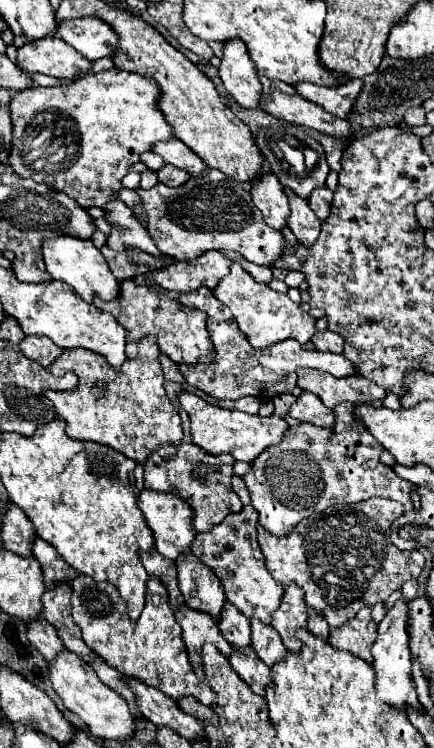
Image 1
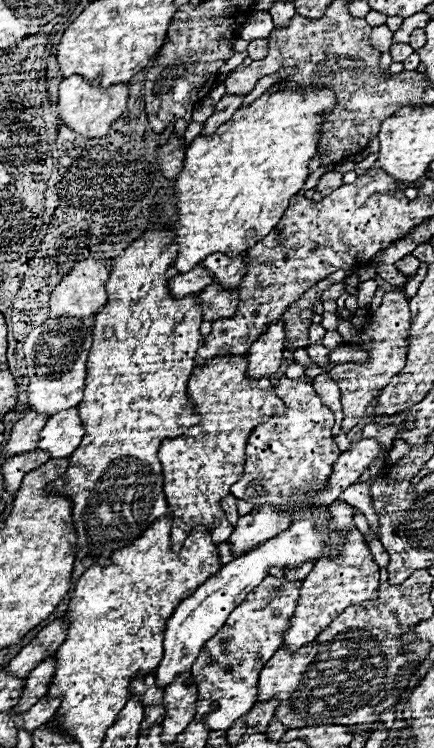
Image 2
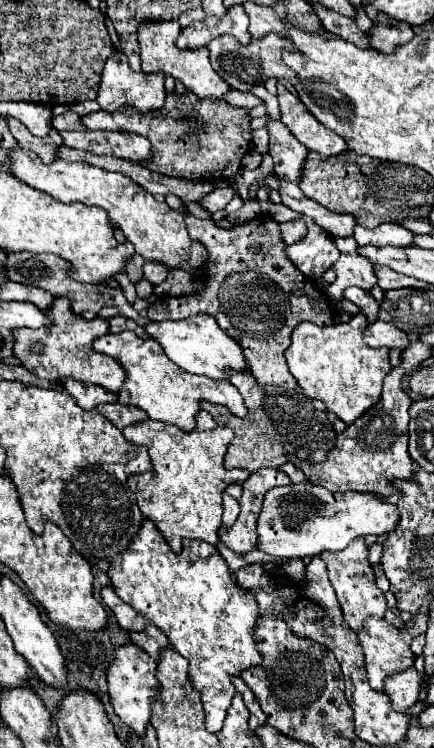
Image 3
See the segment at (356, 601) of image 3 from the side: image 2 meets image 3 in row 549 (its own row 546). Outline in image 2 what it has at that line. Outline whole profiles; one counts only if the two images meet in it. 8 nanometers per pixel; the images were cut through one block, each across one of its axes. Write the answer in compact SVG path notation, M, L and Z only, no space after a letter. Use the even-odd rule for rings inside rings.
M336 500L330 506L330 524L334 524L334 528L346 528L346 532L350 532L350 536L346 536L346 552L342 552L342 556L338 556L338 560L318 560L318 564L314 564L312 572L302 580L302 588L300 588L300 600L298 606L290 618L290 626L288 630L284 630L282 638L282 646L288 652L296 652L298 648L302 648L304 644L310 644L316 640L316 636L326 630L330 626L330 622L342 614L348 606L360 606L368 600L376 600L378 598L378 564L374 562L362 534L356 530L354 522L352 522L352 506Z

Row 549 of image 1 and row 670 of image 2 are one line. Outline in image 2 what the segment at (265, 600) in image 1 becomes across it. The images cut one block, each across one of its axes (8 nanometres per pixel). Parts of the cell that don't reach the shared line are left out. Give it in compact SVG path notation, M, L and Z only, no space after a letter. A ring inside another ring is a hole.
M266 576L266 580L262 580L262 584L254 588L254 592L250 592L234 612L230 612L226 624L204 644L190 670L198 686L194 720L202 722L210 732L226 732L240 716L250 712L256 704L254 696L260 668L282 646L282 632L298 606L298 598L300 582L282 578L278 590L278 578Z

